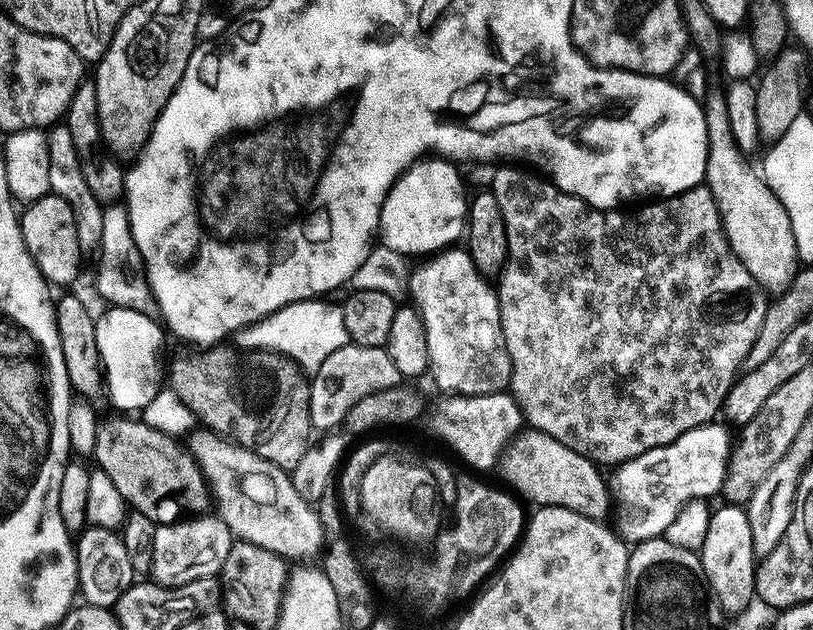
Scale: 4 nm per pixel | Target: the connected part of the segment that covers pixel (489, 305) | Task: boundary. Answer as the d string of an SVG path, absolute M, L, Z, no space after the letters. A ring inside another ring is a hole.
M454 246L449 250L441 251L439 254L433 255L432 260L420 273L413 275L410 280L410 296L413 296L414 307L420 316L424 319L424 333L428 342L428 359L430 361L430 376L436 379L436 384L441 388L441 393L455 394L457 396L482 396L490 395L509 387L512 379L512 363L510 362L510 354L506 350L506 338L502 334L502 322L500 321L500 297L495 287L488 286L489 281L476 268L475 262L471 260L471 255L463 247Z

